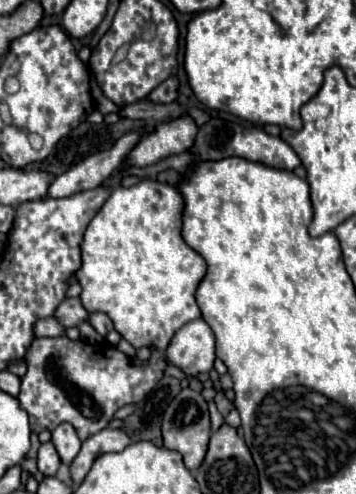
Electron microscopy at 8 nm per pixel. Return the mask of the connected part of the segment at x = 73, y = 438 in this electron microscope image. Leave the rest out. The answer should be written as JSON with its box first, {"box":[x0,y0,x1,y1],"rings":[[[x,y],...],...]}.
{"box":[51,424,81,466],"rings":[[[59,424],[53,430],[53,438],[51,438],[61,462],[67,466],[75,460],[75,456],[81,450],[81,440],[75,434],[75,428],[71,424]]]}

